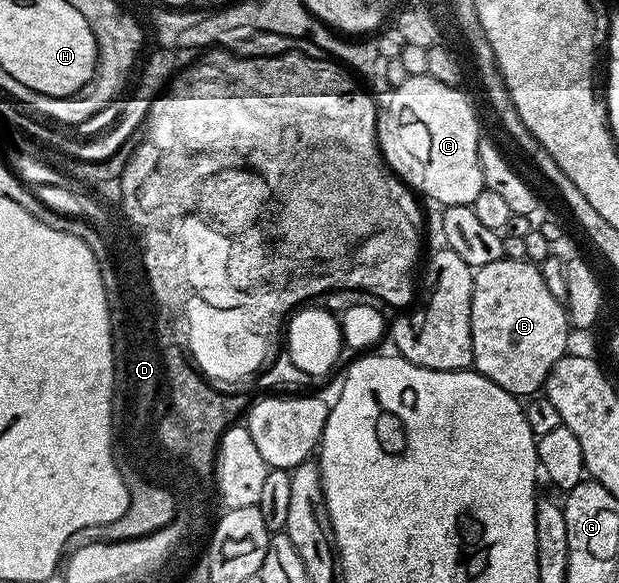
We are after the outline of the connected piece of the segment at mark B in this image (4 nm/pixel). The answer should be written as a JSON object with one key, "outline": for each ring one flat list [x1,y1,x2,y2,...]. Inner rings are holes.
{"outline":[[507,257,474,271,471,335,474,369,516,396,535,396,547,385,553,367,566,355,569,315,549,292,536,263]]}

